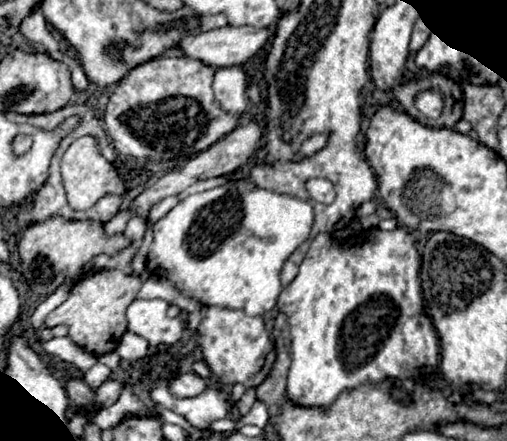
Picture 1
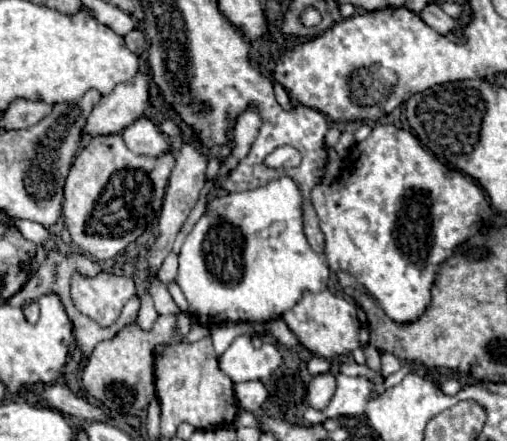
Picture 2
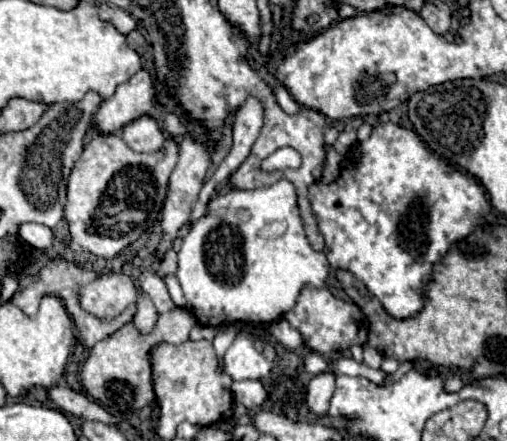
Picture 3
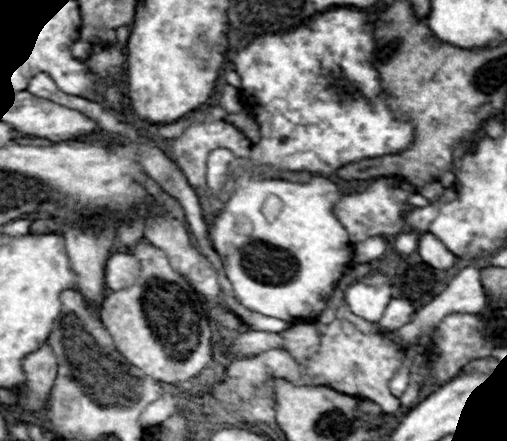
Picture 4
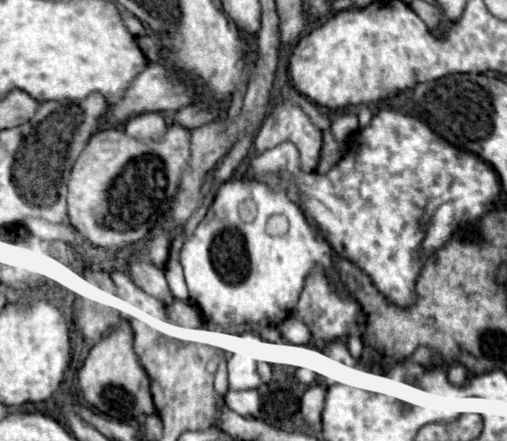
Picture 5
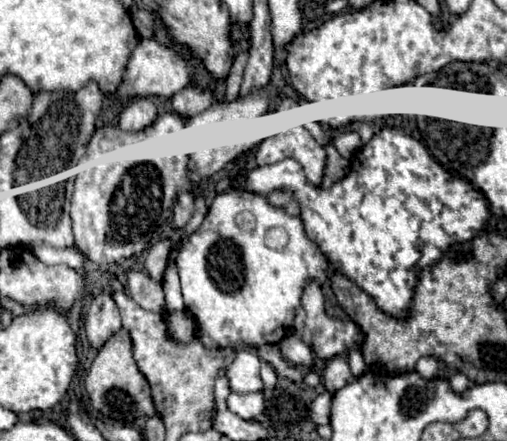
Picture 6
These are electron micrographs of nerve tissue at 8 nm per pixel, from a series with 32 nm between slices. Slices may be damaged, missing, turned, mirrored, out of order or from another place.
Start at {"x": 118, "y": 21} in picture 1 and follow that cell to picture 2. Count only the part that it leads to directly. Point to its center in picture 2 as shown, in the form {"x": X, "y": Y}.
{"x": 23, "y": 173}

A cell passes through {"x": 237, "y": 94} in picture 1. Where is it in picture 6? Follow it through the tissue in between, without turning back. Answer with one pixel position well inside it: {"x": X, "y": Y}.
{"x": 134, "y": 116}

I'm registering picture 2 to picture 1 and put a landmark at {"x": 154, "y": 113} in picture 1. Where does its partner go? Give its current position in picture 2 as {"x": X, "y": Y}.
{"x": 103, "y": 206}

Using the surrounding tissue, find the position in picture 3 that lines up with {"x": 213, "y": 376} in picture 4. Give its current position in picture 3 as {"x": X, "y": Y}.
{"x": 99, "y": 266}

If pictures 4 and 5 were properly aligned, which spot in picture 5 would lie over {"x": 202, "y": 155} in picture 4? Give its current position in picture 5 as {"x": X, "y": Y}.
{"x": 282, "y": 134}

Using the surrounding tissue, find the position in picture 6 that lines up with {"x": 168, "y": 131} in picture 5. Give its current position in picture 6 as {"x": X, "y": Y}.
{"x": 159, "y": 122}

